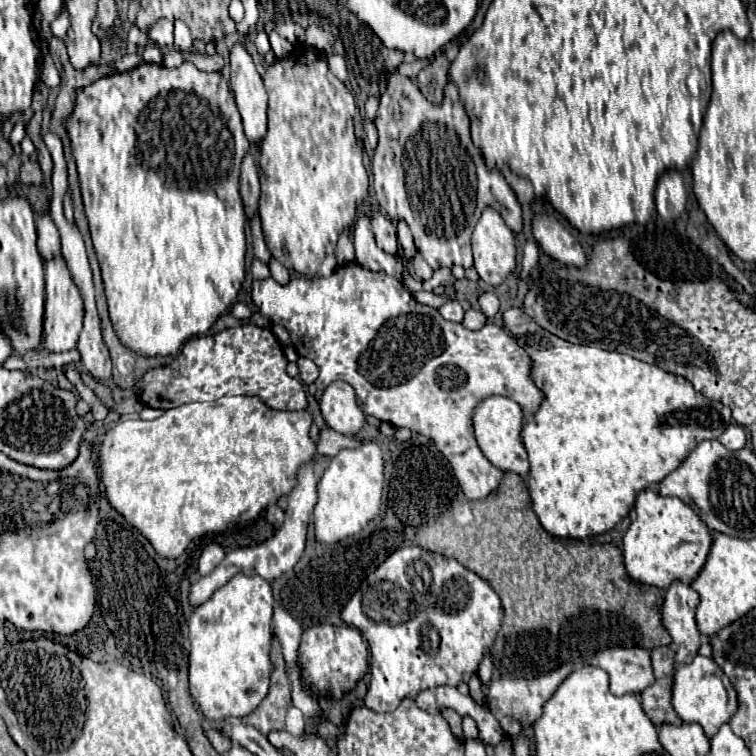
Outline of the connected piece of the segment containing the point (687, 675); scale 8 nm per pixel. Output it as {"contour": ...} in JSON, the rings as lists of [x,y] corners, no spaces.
{"contour":[[[696,655],[692,663],[676,667],[676,671],[674,671],[672,707],[684,723],[702,725],[706,737],[710,739],[718,731],[718,727],[728,723],[730,717],[734,715],[736,697],[734,697],[732,691],[728,691],[728,687],[724,683],[724,673],[720,671],[720,667],[710,657]]]}

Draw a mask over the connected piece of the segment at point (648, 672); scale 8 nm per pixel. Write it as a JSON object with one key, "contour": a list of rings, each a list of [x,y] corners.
{"contour":[[[642,647],[604,649],[590,657],[588,663],[604,669],[610,675],[610,691],[614,695],[638,695],[654,683],[650,653]]]}

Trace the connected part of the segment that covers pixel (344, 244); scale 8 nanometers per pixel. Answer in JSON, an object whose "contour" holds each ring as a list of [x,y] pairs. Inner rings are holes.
{"contour":[[[348,233],[340,235],[340,239],[338,239],[336,259],[338,259],[338,263],[352,263],[354,261],[354,243]]]}

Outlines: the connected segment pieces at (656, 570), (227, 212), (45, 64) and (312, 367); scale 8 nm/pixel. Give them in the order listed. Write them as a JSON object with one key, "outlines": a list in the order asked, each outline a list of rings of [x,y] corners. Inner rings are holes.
{"outlines":[[[[644,489],[636,499],[636,519],[630,523],[622,539],[622,555],[626,573],[646,585],[658,589],[668,589],[672,581],[682,581],[686,585],[698,575],[708,557],[708,547],[712,545],[710,529],[700,523],[696,513],[678,497],[662,497],[652,489]]],[[[184,61],[180,67],[174,67],[174,69],[166,69],[164,65],[156,65],[156,63],[142,63],[132,71],[98,79],[96,83],[86,87],[78,95],[74,113],[66,121],[66,127],[68,127],[70,141],[72,141],[72,153],[76,157],[78,173],[80,173],[84,209],[86,209],[94,249],[96,249],[100,269],[102,269],[102,279],[104,279],[104,289],[106,289],[106,299],[108,299],[108,309],[110,309],[110,319],[112,319],[114,331],[126,347],[130,347],[132,351],[136,351],[140,355],[146,355],[146,357],[176,355],[188,339],[204,335],[212,327],[212,323],[232,305],[232,301],[236,299],[236,295],[242,287],[244,275],[246,275],[246,235],[244,235],[246,217],[244,217],[242,199],[238,193],[238,187],[240,187],[238,177],[240,177],[240,163],[242,163],[244,155],[248,153],[250,145],[242,133],[242,123],[240,123],[238,111],[234,107],[234,95],[228,87],[228,81],[222,77],[222,73],[202,73],[188,61]],[[136,139],[138,139],[138,151],[142,153],[142,161],[146,167],[136,157]]],[[[44,55],[42,59],[42,65],[40,65],[40,81],[46,85],[46,87],[58,87],[60,85],[60,75],[54,67],[54,61],[50,55]]],[[[299,357],[297,360],[298,370],[299,370],[299,378],[305,385],[310,385],[315,382],[319,375],[319,369],[316,364],[306,358]]]]}

